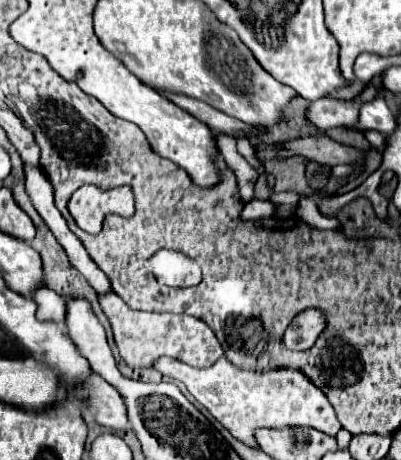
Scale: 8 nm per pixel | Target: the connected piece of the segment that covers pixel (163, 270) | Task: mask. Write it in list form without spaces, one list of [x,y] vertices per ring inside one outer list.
[[[171,249],[157,251],[157,255],[153,255],[147,261],[147,269],[155,275],[155,279],[161,285],[191,287],[199,283],[199,265],[179,251]]]

